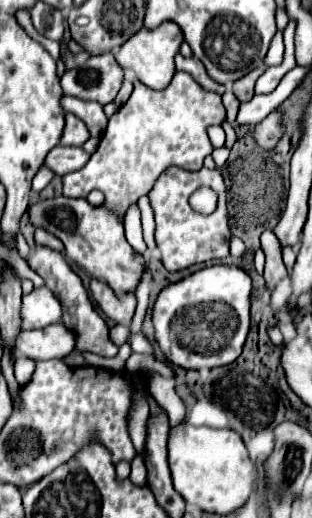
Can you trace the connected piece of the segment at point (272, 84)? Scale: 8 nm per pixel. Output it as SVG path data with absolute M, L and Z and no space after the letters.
M290 19L288 27L284 29L284 45L286 45L284 61L276 67L266 69L260 75L260 79L256 81L256 93L272 93L276 89L276 85L280 83L280 79L284 77L284 73L288 73L288 69L292 69L296 65L296 59L294 59L294 29L296 29L296 21Z

